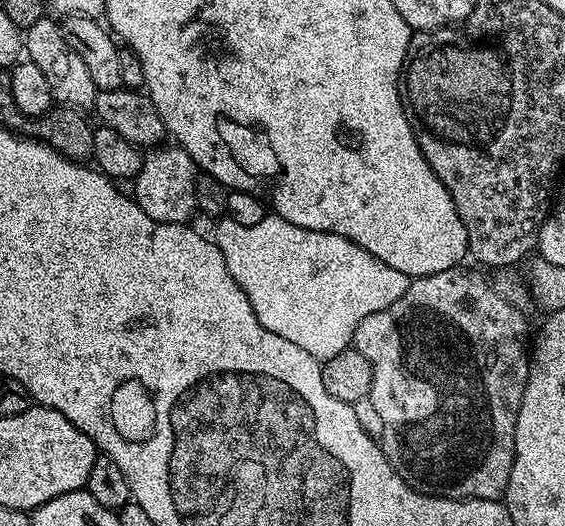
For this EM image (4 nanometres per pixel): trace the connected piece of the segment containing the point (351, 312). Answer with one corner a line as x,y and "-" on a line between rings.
268,216
264,220
260,220
260,224
251,226
236,224
236,220
223,217
215,226
218,227
215,228
214,234
212,233
212,241
215,246
220,248
220,252
224,256
224,264
228,264
228,272
232,272
232,280
236,280
236,284
240,284
244,296
248,296
248,304
252,304
252,312
256,312
256,320
260,320
260,324
264,324
264,328
268,332
272,332
275,338
292,340
292,344
304,348
304,352
308,352
308,356
318,359
321,363
327,362
340,352
351,349
354,333
360,320
364,320
364,316
372,316
372,312
380,312
380,308
388,308
388,304
396,304
396,300
400,300
400,296
404,296
404,292
410,287
412,281
404,272
396,272
396,268
388,268
388,264
384,264
384,260
376,260
376,256
372,256
372,252
360,248
355,242
344,236
305,230
277,216

